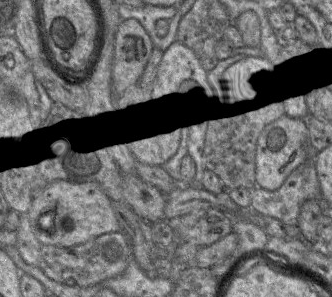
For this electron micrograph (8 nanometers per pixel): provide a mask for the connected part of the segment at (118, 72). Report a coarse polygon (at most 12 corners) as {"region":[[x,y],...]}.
{"region":[[136,19],[115,35],[112,80],[141,79],[154,46]]}

